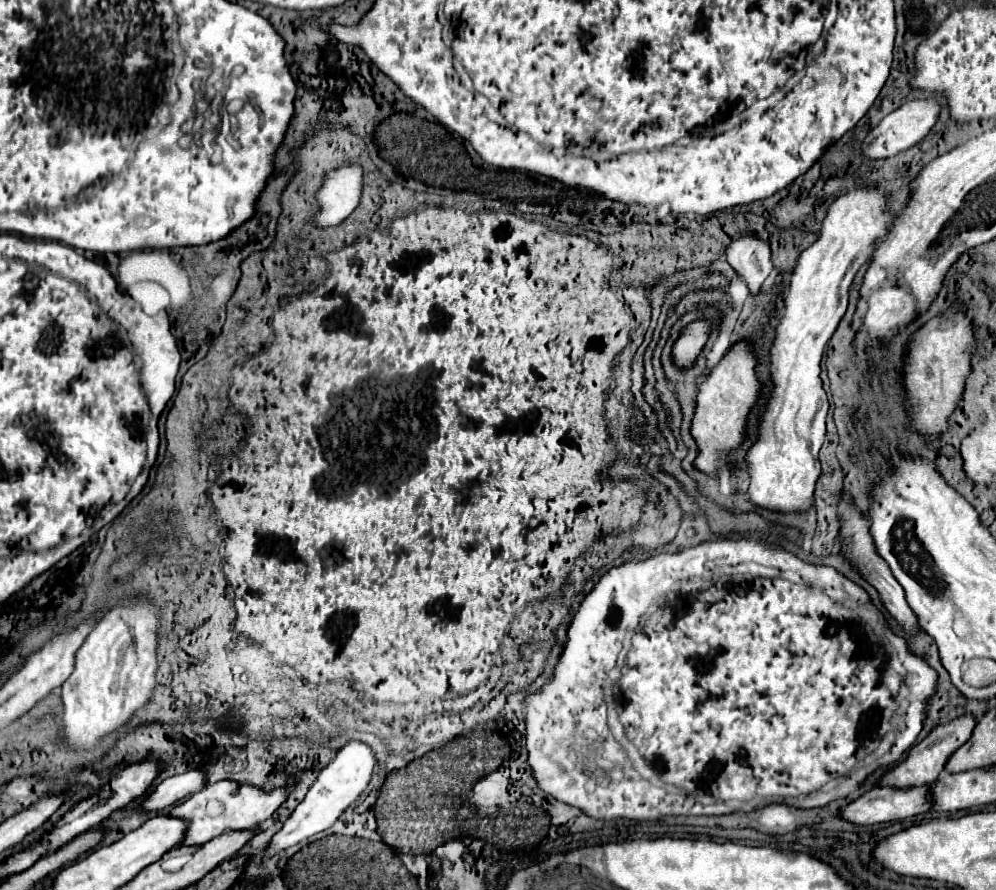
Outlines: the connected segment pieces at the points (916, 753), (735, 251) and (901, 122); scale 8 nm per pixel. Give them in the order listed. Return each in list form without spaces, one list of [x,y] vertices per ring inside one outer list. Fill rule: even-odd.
[[[964,715],[964,717],[958,717],[954,721],[948,721],[940,727],[936,727],[934,731],[930,731],[930,735],[926,739],[922,739],[918,745],[914,745],[908,753],[908,757],[898,763],[894,769],[886,771],[882,775],[882,779],[878,779],[878,787],[900,787],[900,789],[908,789],[908,787],[920,787],[920,785],[930,785],[938,779],[938,775],[944,771],[944,765],[946,761],[950,759],[950,755],[960,747],[964,745],[966,739],[970,739],[972,735],[972,729],[974,729],[976,721],[970,717],[970,715]]]
[[[744,233],[734,239],[726,247],[724,257],[740,275],[744,275],[752,293],[758,293],[758,289],[772,271],[770,243],[754,233]]]
[[[928,97],[928,99],[916,99],[916,101],[908,101],[904,103],[902,107],[898,107],[894,113],[890,113],[888,117],[884,117],[880,121],[878,127],[874,127],[866,141],[864,141],[864,155],[866,157],[872,157],[872,159],[884,159],[884,157],[890,157],[890,155],[896,155],[912,145],[916,145],[918,141],[922,141],[930,129],[936,125],[938,121],[938,113],[940,113],[940,103],[938,99],[934,97]]]

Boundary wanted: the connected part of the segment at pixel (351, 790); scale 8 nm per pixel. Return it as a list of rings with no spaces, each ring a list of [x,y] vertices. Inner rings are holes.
[[[350,741],[346,747],[342,747],[340,753],[336,755],[336,759],[326,769],[320,771],[318,779],[314,781],[314,785],[310,787],[306,797],[298,803],[298,807],[290,813],[290,817],[284,821],[282,829],[272,837],[270,845],[264,851],[262,861],[282,853],[284,849],[288,849],[292,845],[298,845],[300,841],[306,841],[314,833],[320,833],[320,831],[328,829],[340,817],[340,813],[346,811],[348,805],[354,799],[358,799],[358,795],[366,789],[366,785],[368,785],[368,781],[374,773],[374,765],[376,765],[374,753],[366,743]]]

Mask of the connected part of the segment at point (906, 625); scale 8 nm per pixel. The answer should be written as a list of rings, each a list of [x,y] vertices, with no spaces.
[[[842,495],[842,497],[844,497],[844,501],[842,501],[838,513],[840,513],[840,525],[842,525],[842,527],[840,527],[840,537],[844,539],[846,555],[860,565],[862,575],[864,575],[866,581],[880,593],[880,599],[882,599],[884,607],[886,607],[888,613],[898,621],[898,625],[902,627],[902,631],[908,633],[908,635],[918,635],[922,629],[920,629],[920,625],[918,625],[918,619],[916,619],[914,611],[910,609],[910,605],[908,605],[908,601],[906,601],[906,593],[904,593],[902,585],[896,581],[896,577],[890,573],[890,567],[886,565],[886,561],[882,561],[882,557],[878,557],[878,553],[876,553],[876,549],[874,549],[874,541],[872,541],[872,537],[870,537],[870,533],[868,533],[870,521],[864,519],[864,517],[850,505],[850,501],[848,501],[846,495]]]

